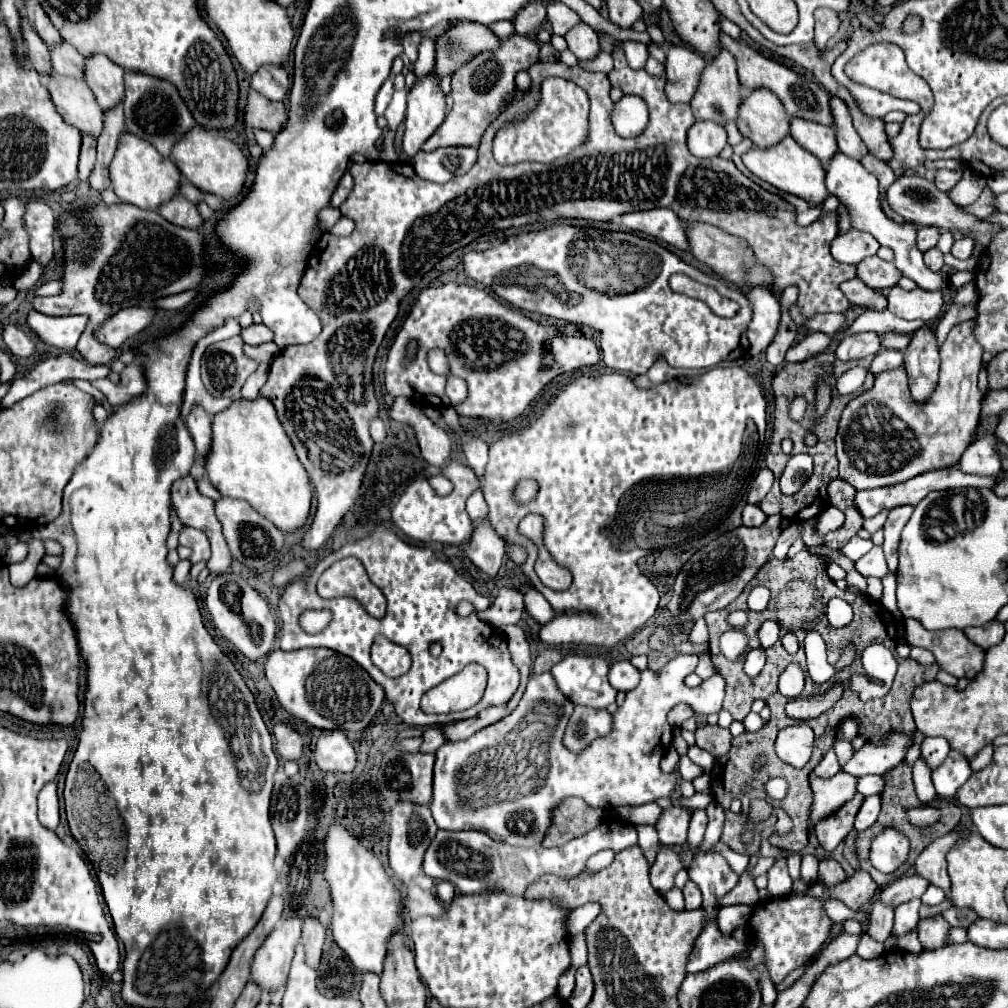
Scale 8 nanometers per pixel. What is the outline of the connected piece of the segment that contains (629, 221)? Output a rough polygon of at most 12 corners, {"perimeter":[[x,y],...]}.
{"perimeter":[[672,209],[620,215],[630,231],[688,249],[684,225]]}

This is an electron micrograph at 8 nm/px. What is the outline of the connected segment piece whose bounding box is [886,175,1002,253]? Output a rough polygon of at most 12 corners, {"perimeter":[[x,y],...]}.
{"perimeter":[[898,177],[886,199],[908,223],[972,231],[988,251],[1002,231],[956,205],[934,181]]}

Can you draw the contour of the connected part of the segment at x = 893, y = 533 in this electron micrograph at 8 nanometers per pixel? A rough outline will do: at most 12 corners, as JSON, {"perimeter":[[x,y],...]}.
{"perimeter":[[896,507],[884,523],[884,555],[898,571],[898,543],[912,507]]}

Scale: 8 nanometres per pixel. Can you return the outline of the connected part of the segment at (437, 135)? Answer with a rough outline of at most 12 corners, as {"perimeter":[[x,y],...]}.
{"perimeter":[[520,35],[452,75],[454,107],[424,151],[478,145],[539,60]]}

